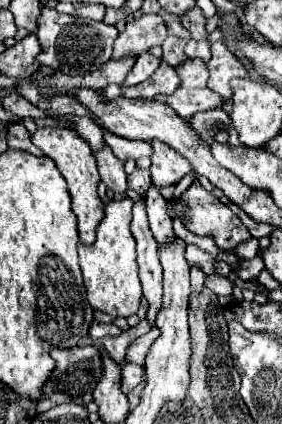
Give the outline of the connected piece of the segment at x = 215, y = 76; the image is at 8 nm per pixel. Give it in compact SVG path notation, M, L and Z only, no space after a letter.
M215 42L211 44L211 60L207 64L209 68L209 88L219 94L223 100L231 98L231 78L245 78L247 70L241 64L241 60L237 56L233 56L231 50L227 50L227 46L223 42Z

